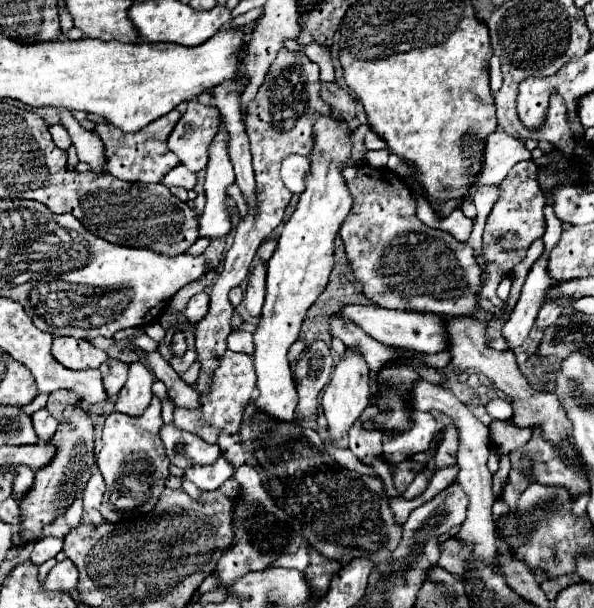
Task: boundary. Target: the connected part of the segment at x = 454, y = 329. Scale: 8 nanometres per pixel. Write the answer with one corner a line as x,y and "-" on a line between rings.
450,317
450,321
446,321
446,327
448,327
448,337
450,337
452,367
456,367
460,371
484,373
486,377
490,377
502,393
506,393
510,399
514,399
512,401
512,407
514,407
512,421
516,423
516,427
542,427
542,435
546,435
546,439
550,439
562,451
562,459
566,459
566,463
570,463
570,457
562,449
562,443
570,441
570,421
566,419
566,411
562,411
558,397
550,391
536,391
534,387
530,387
530,383
520,373
512,351
494,351
486,345
486,339
484,339
486,323
478,321
476,317
470,317
470,319
468,317

